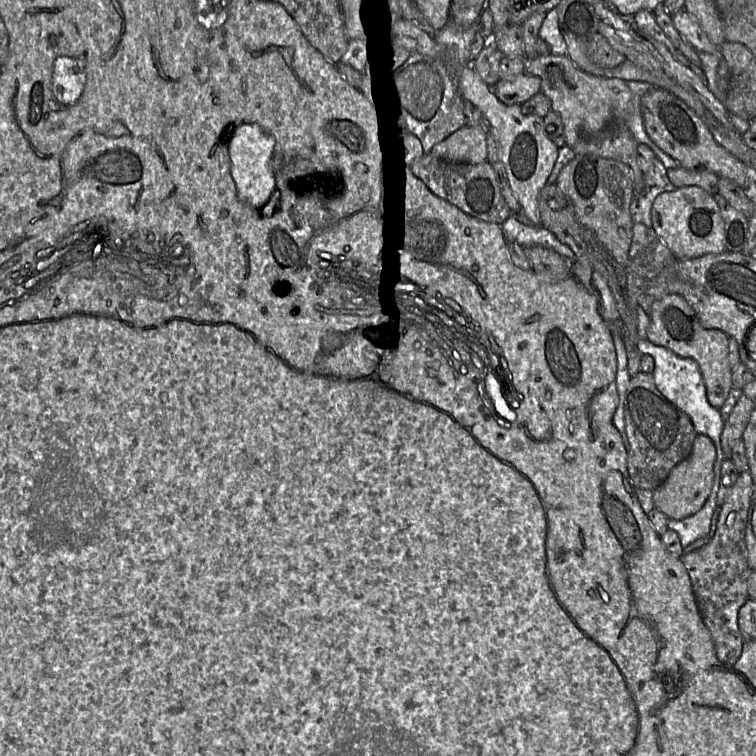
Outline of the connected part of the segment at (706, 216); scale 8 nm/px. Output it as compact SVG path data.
M698 186L677 187L654 200L652 228L678 260L694 259L727 250L725 225L713 195Z

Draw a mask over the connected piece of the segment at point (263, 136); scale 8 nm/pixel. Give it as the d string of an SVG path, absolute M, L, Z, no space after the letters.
M256 124L239 125L229 143L230 173L240 200L254 209L261 209L276 189L271 158L275 146L273 135Z

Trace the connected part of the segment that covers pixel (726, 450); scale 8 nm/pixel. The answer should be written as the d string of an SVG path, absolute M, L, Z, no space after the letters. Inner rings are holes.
M743 394L737 401L729 417L724 421L721 445L725 458L731 458L734 444L742 439L753 409L754 405L752 401Z

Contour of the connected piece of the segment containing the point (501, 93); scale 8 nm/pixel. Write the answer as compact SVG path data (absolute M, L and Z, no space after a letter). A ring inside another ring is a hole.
M526 73L514 79L500 79L493 90L497 98L506 105L522 105L534 95L541 92L541 79Z

